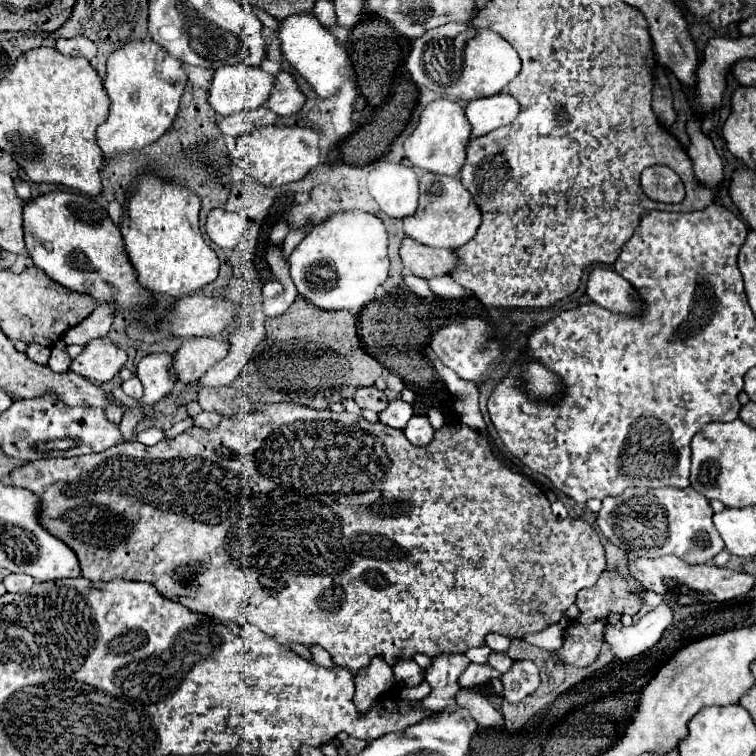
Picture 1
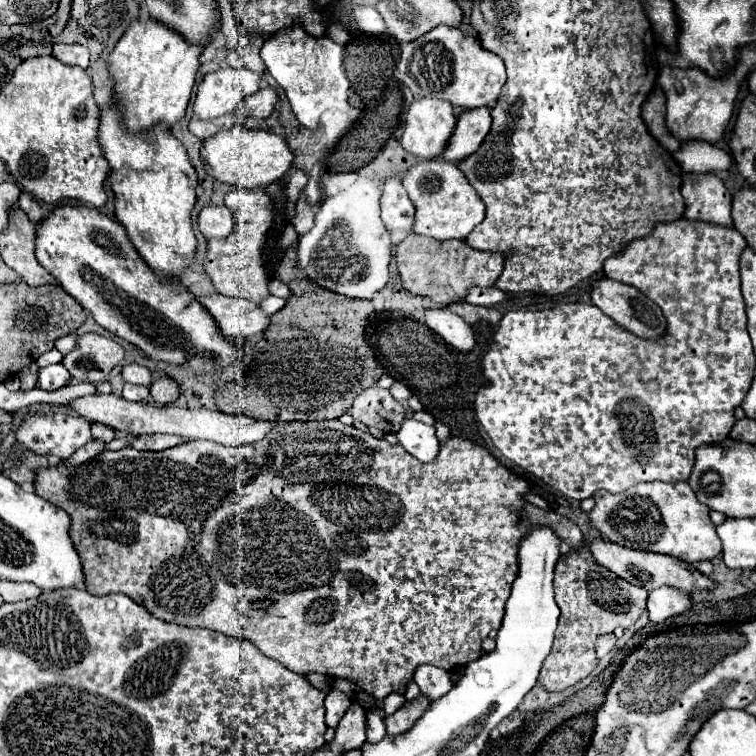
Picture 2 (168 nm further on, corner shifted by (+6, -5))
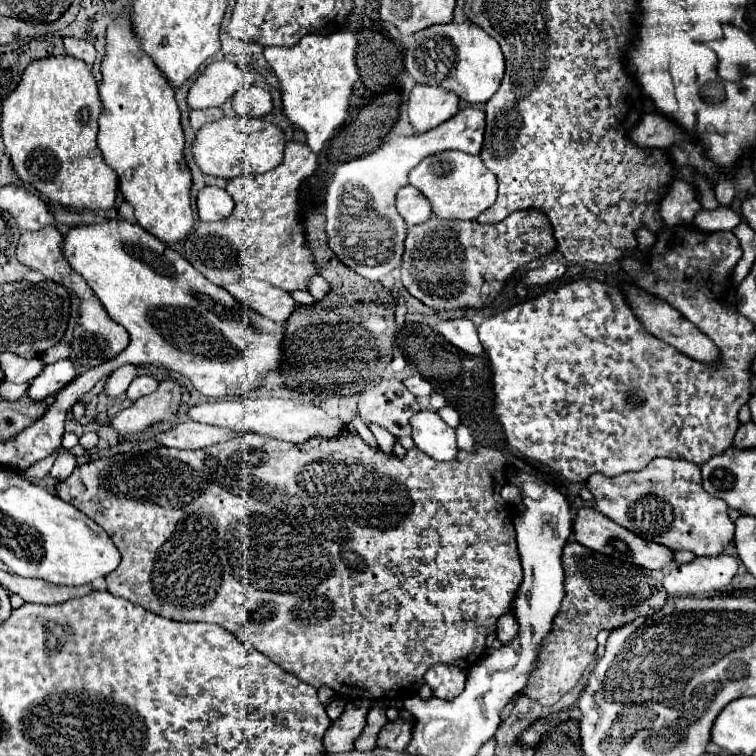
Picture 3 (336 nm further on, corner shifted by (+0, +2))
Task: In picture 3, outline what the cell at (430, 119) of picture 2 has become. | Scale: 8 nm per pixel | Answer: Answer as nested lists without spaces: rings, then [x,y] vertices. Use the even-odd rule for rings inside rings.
[[[416,84],[408,100],[408,116],[416,132],[426,132],[458,112],[458,96],[440,88]]]

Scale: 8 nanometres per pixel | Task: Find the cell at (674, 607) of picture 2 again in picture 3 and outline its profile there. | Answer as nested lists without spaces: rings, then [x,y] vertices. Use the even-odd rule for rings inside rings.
[[[698,556],[692,562],[672,566],[664,578],[664,588],[668,596],[700,596],[706,592],[722,592],[730,586],[736,570],[736,556]]]

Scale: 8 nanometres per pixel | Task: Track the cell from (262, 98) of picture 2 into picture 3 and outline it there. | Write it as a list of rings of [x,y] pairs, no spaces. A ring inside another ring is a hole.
[[[248,86],[248,88],[240,88],[234,94],[232,104],[240,116],[262,118],[262,116],[270,114],[270,110],[272,110],[272,96],[268,90],[264,90],[260,86]]]

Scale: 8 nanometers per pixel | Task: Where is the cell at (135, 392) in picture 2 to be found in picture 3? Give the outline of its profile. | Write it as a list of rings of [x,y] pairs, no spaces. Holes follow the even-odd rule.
[[[136,376],[132,380],[132,384],[128,386],[128,390],[126,390],[126,396],[128,396],[128,400],[134,402],[140,396],[152,394],[156,388],[158,388],[158,380],[154,376]]]

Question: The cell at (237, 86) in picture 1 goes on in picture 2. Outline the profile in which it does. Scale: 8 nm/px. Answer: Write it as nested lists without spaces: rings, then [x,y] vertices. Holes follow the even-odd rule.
[[[234,67],[212,71],[198,83],[194,115],[198,119],[216,119],[238,109],[258,89],[260,75],[254,71]]]

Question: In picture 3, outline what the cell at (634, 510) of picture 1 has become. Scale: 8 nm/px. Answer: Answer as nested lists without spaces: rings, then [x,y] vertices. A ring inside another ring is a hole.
[[[654,458],[638,472],[624,472],[618,476],[592,474],[586,486],[594,494],[596,508],[602,514],[630,532],[670,550],[716,556],[722,554],[734,538],[734,524],[726,514],[728,504],[702,488],[700,466],[694,462],[682,458]]]

